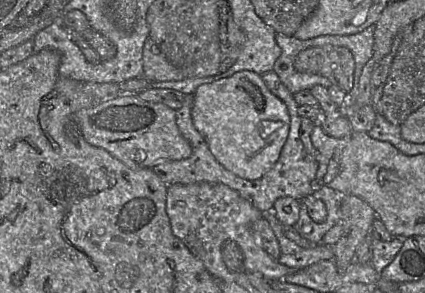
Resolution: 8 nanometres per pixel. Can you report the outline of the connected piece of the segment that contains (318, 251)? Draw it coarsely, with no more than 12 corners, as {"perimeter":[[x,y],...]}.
{"perimeter":[[273,212],[263,213],[280,245],[278,263],[298,271],[334,260],[333,246],[302,248],[285,236]]}

